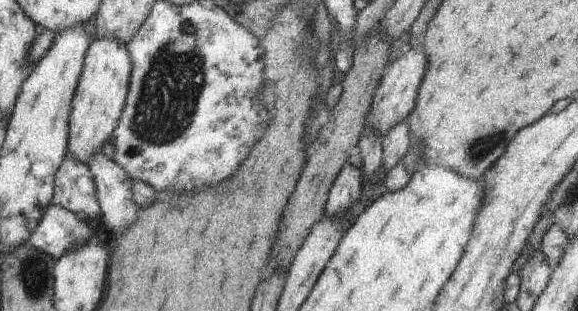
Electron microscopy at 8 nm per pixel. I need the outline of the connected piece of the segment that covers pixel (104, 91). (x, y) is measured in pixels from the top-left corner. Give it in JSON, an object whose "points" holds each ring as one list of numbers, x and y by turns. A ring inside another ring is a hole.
{"points":[[93,38,85,54,82,74,71,102,69,116,68,154,78,162,87,164,97,153,102,152,106,141,111,142,118,126,129,89,132,70,128,45,117,39]]}

